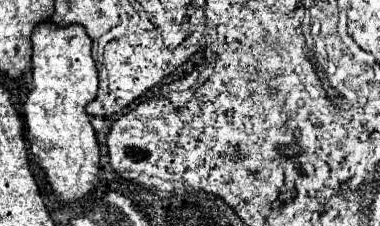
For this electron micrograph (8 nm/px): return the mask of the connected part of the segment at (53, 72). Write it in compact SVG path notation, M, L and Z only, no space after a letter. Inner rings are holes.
M51 19L33 31L33 75L25 101L29 149L45 171L61 203L83 199L99 179L99 147L85 105L97 95L97 67L91 57L91 37L83 25L57 25Z

